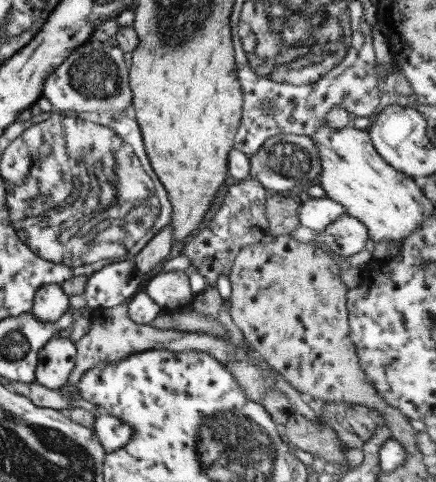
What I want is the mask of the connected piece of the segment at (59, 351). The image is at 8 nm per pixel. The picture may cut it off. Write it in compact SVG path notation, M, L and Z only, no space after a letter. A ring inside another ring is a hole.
M65 334L51 337L38 351L34 381L46 389L57 390L69 378L76 359L76 346Z

